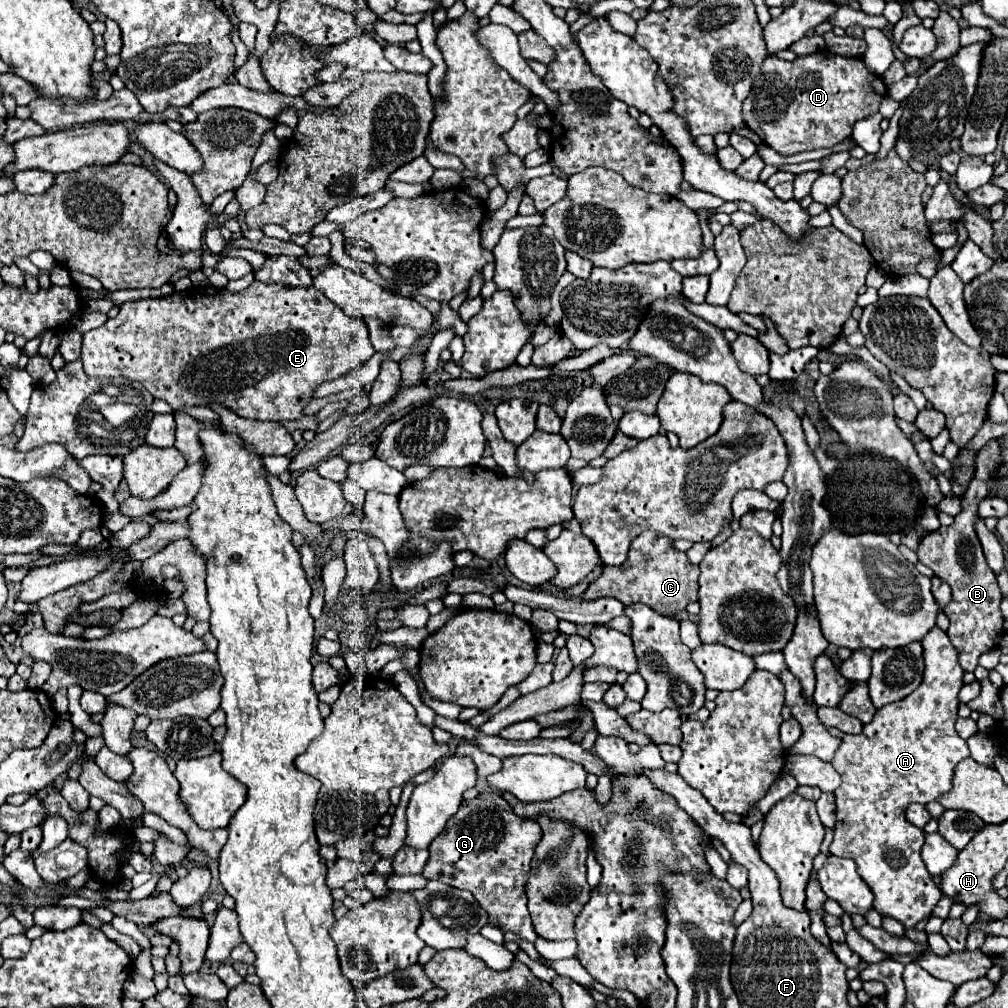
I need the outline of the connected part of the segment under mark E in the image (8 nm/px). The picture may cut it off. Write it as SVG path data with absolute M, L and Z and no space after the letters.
M253 280L249 288L235 294L225 288L191 286L165 298L125 302L119 316L83 334L81 364L91 378L125 376L141 382L175 412L183 406L209 406L217 402L243 418L279 422L301 418L303 408L311 402L311 394L319 384L359 368L375 352L365 322L343 314L315 286L283 288L283 284Z

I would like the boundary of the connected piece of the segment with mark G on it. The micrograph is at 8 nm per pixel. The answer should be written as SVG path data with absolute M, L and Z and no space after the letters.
M483 792L475 800L465 800L459 812L445 824L443 832L429 846L429 860L423 868L427 880L439 880L453 888L469 890L481 908L487 910L489 922L499 922L503 932L515 932L535 942L537 934L531 926L525 884L529 878L529 862L541 840L537 820L521 820L499 792Z

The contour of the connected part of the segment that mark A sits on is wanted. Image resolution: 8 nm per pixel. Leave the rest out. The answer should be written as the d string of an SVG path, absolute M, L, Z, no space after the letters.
M937 626L923 640L923 658L925 672L921 686L915 692L911 692L905 700L887 704L881 710L877 710L873 722L865 724L861 734L843 734L843 744L839 746L833 758L833 768L843 776L843 784L835 790L837 826L829 852L833 856L855 860L859 876L875 894L873 908L879 914L887 914L899 920L905 928L915 928L917 922L931 914L931 910L943 896L921 860L925 832L907 822L905 810L913 802L927 804L937 800L941 794L949 792L953 784L955 766L961 760L969 758L967 742L955 732L959 706L957 694L963 686L963 668L957 662L957 652L951 646L947 634Z

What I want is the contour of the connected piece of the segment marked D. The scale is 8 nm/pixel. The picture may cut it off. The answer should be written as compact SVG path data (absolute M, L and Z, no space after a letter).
M817 50L809 56L799 56L795 62L785 62L777 56L767 56L761 66L761 74L753 80L751 88L751 94L743 100L743 120L765 144L769 144L775 152L783 156L837 146L839 142L851 136L853 124L877 112L881 100L887 96L883 80L869 72L861 58L837 56L827 50Z

